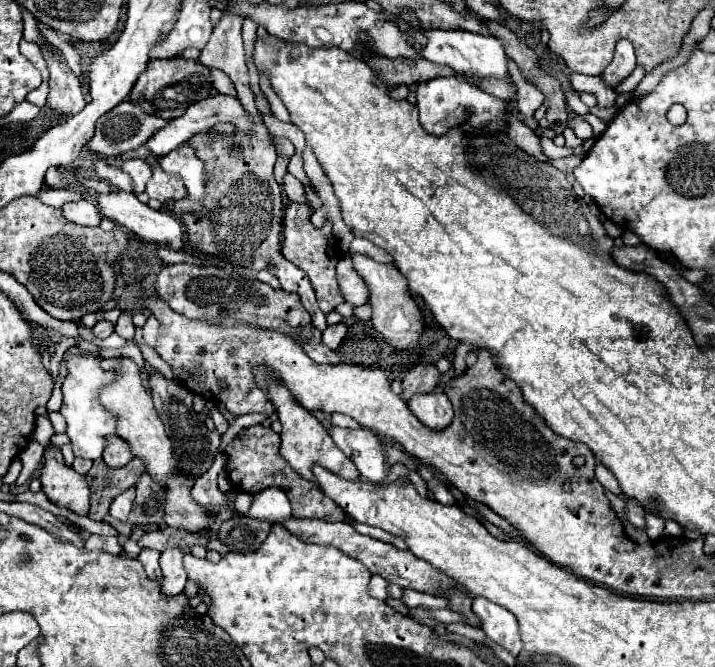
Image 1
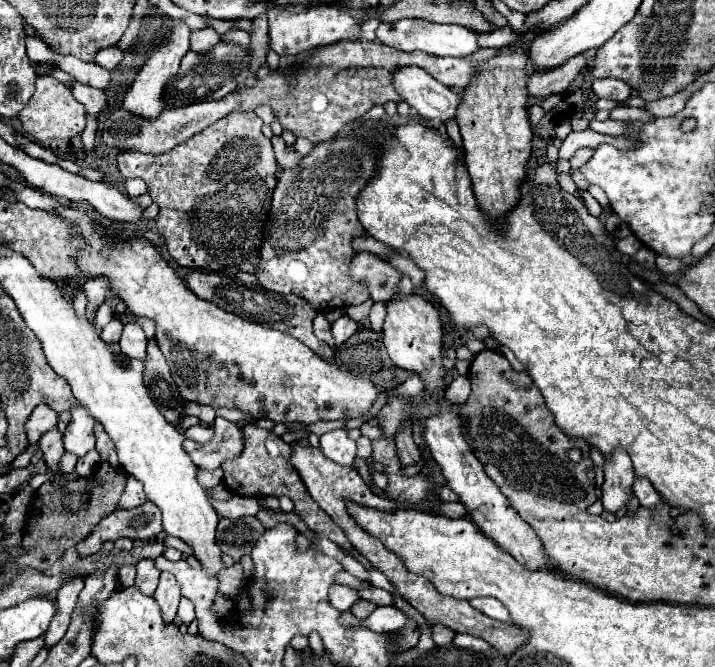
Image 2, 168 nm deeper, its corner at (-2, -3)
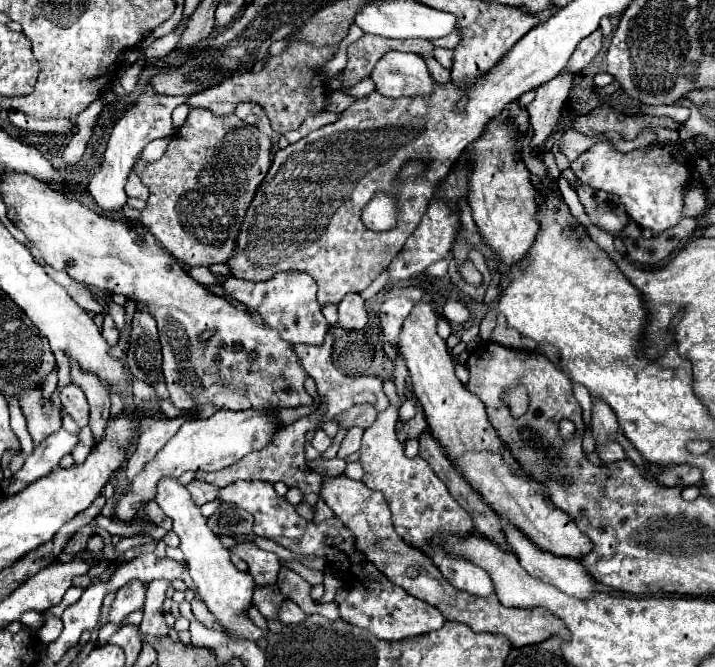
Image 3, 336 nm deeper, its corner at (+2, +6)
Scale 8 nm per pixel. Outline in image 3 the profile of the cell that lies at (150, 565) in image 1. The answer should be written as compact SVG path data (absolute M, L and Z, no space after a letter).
M130 581L116 591L116 599L110 609L110 623L122 623L132 611L142 609L146 597L146 585L142 581Z

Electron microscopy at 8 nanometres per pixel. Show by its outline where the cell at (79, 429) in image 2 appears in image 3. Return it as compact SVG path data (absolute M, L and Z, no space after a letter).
M60 429L58 433L52 433L26 459L24 467L14 475L14 479L20 479L24 483L34 483L36 479L48 475L50 471L54 471L58 467L58 461L66 453L72 453L72 449L76 447L76 441L78 441L78 435L70 433L66 429Z

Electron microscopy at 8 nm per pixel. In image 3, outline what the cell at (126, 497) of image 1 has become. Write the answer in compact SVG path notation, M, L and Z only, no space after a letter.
M190 415L176 417L176 419L166 419L166 421L152 421L140 433L136 451L132 453L132 457L126 463L128 483L132 483L132 479L144 469L144 465L148 461L152 461L152 457L156 457L156 453L168 443L170 437L174 437L174 433L180 429L180 425L182 425L184 419L190 419Z

